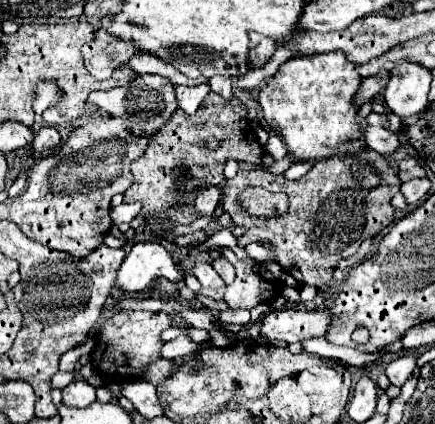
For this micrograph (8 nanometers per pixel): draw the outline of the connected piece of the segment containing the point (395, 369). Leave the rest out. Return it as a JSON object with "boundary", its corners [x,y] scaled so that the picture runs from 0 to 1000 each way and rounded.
{"boundary":[[[926,835],[926,840],[917,840],[917,844],[908,844],[890,858],[885,882],[890,882],[890,892],[899,896],[903,910],[922,915],[936,901],[936,892],[945,887],[954,863],[959,863],[959,844],[945,840],[945,835]]]}

